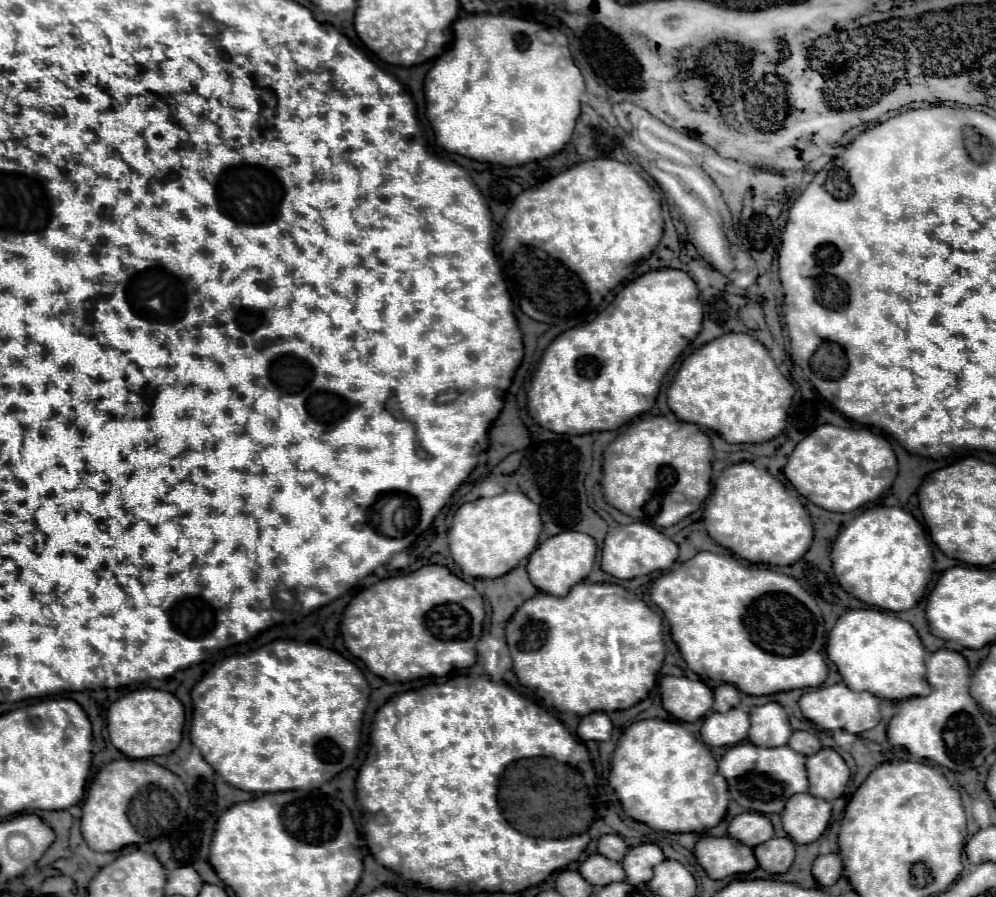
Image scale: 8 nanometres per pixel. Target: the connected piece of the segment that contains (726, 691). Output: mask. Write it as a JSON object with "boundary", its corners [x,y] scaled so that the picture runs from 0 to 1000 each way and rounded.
{"boundary":[[[723,763],[717,769],[717,792],[719,794],[729,794],[741,785],[743,785],[743,771],[737,765]]]}

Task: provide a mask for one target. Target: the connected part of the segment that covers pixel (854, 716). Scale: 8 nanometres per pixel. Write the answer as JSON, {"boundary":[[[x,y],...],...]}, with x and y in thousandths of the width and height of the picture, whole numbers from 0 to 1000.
{"boundary":[[[847,760],[837,763],[837,765],[823,765],[817,769],[811,769],[803,778],[803,792],[805,796],[815,803],[819,809],[827,814],[849,814],[853,818],[863,818],[867,814],[873,814],[884,807],[886,796],[884,796],[884,778],[880,778],[873,771],[857,771],[853,769]]]}

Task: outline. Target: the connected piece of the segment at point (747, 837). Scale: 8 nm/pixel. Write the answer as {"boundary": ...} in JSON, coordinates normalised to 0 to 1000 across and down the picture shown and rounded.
{"boundary":[[[747,905],[741,907],[733,921],[731,921],[731,932],[743,936],[745,941],[757,945],[773,934],[777,934],[777,923],[775,916],[761,905]]]}

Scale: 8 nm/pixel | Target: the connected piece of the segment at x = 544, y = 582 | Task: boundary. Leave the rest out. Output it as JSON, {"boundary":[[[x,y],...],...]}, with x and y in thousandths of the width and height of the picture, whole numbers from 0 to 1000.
{"boundary":[[[568,591],[564,595],[550,600],[536,613],[536,618],[530,624],[530,640],[540,658],[550,660],[554,664],[568,664],[576,651],[584,649],[592,640],[596,622],[598,622],[598,602],[590,595]]]}

